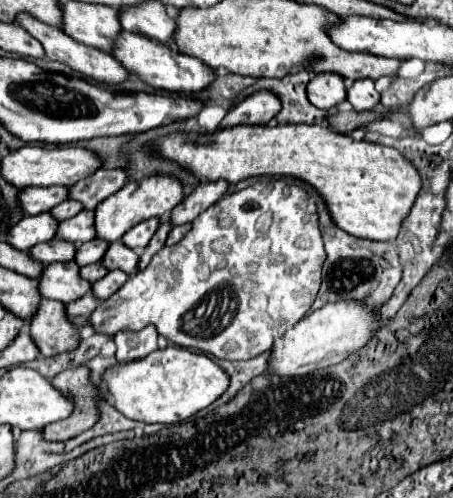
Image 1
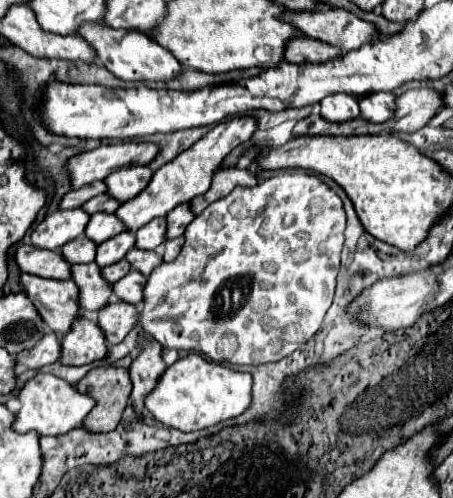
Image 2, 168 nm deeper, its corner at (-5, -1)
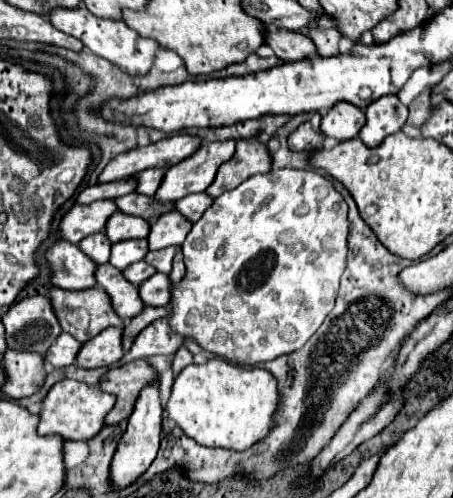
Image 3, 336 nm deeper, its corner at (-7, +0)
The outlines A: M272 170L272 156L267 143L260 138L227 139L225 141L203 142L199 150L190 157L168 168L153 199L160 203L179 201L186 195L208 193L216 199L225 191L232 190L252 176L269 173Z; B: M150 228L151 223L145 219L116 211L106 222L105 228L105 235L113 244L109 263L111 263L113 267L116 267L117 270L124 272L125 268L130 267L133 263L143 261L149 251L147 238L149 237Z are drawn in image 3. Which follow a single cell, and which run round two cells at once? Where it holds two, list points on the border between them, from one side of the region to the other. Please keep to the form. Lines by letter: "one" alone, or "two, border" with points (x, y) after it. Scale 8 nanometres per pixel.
A: two, border (236, 140), (231, 157), (216, 171), (213, 180), (205, 189), (205, 192)
B: two, border (146, 240), (144, 238), (132, 238), (113, 244)

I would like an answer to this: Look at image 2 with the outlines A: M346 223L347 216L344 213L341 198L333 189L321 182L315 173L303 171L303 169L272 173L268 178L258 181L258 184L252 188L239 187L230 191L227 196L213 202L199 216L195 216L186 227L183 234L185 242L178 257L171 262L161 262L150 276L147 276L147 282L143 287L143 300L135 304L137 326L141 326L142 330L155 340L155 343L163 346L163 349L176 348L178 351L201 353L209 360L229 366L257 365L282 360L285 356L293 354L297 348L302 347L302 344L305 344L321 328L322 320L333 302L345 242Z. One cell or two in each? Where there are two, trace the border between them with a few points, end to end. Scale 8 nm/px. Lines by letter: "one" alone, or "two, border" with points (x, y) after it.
A: one

